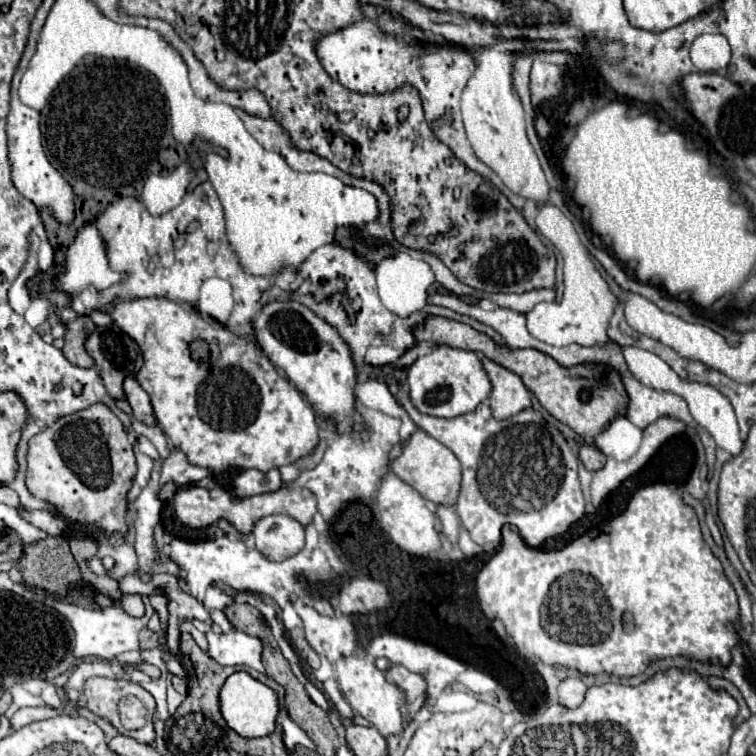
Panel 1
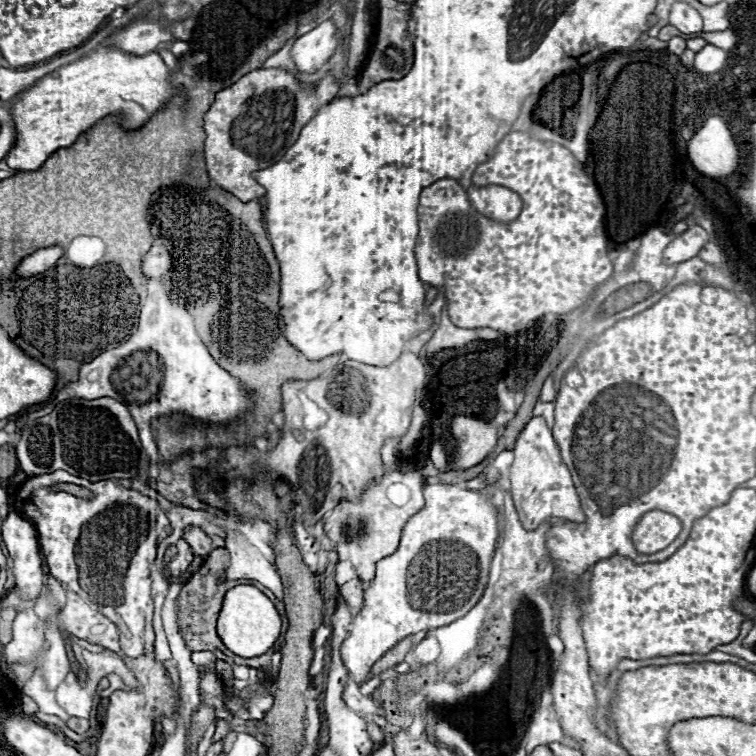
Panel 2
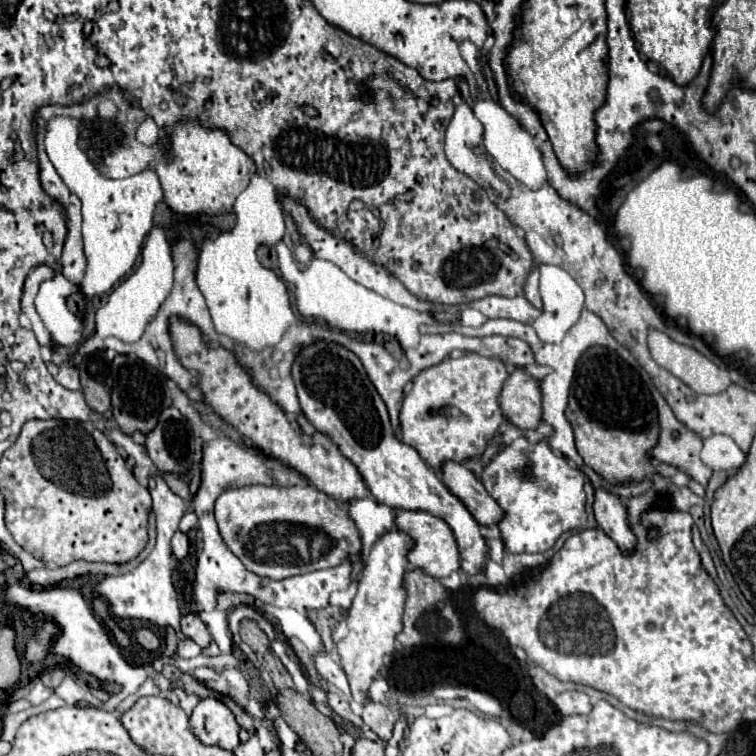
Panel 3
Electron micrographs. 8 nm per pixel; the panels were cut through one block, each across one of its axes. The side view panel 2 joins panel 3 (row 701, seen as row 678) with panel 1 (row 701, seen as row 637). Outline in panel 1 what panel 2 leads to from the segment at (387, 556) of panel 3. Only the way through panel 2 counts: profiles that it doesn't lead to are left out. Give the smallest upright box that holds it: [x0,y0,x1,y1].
[334,660,406,738]

